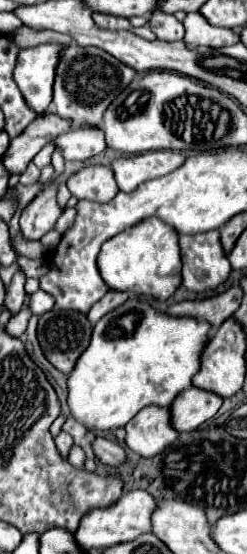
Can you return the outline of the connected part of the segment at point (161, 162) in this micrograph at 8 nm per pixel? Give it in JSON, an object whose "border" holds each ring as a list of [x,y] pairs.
{"border":[[[147,151],[143,155],[115,159],[111,169],[119,189],[131,193],[137,189],[137,185],[179,169],[183,161],[185,155],[179,151]]]}

